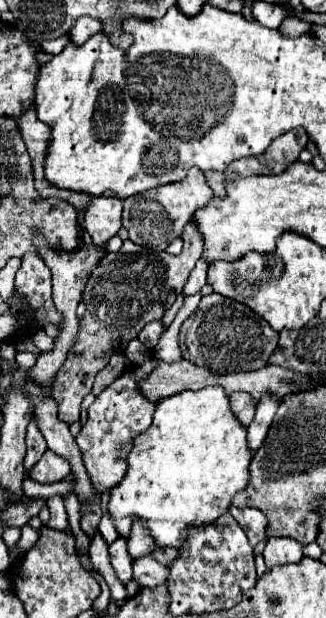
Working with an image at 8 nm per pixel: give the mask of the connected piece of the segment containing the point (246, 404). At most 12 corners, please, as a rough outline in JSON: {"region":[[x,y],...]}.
{"region":[[238,391],[232,397],[234,413],[250,425],[256,403],[252,395]]}

